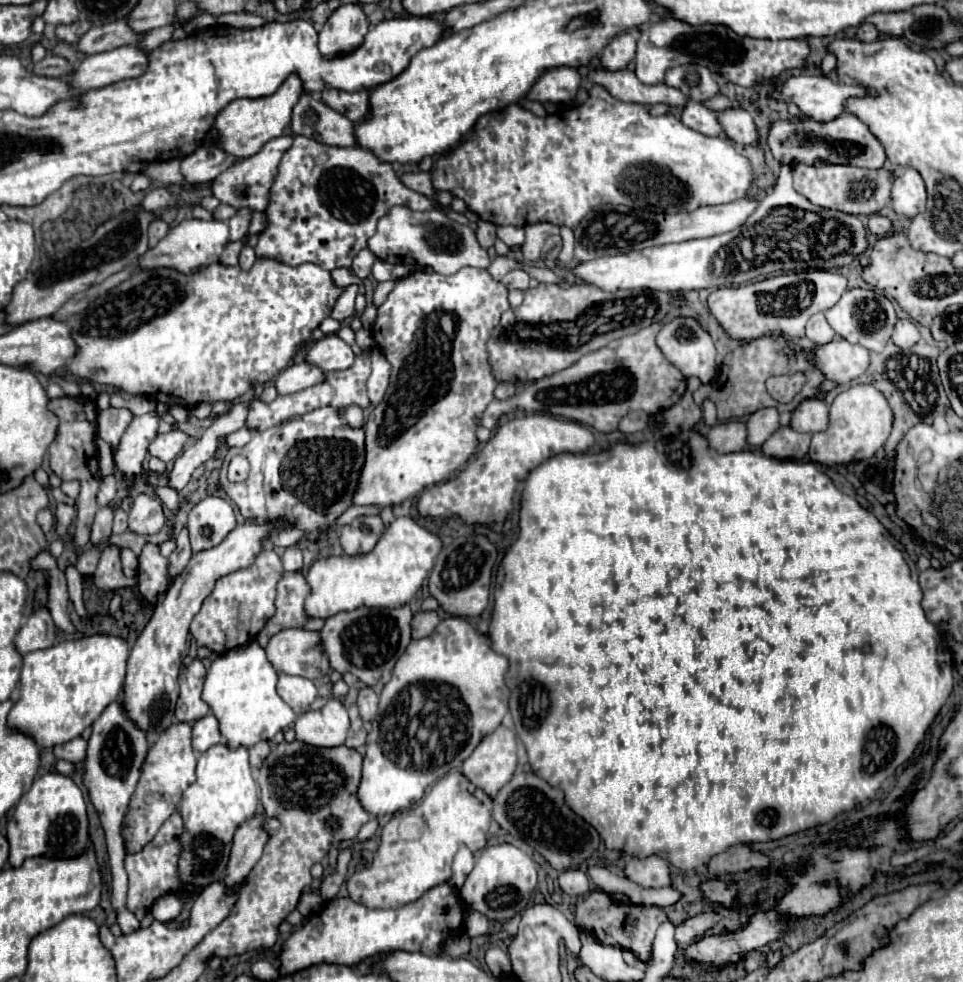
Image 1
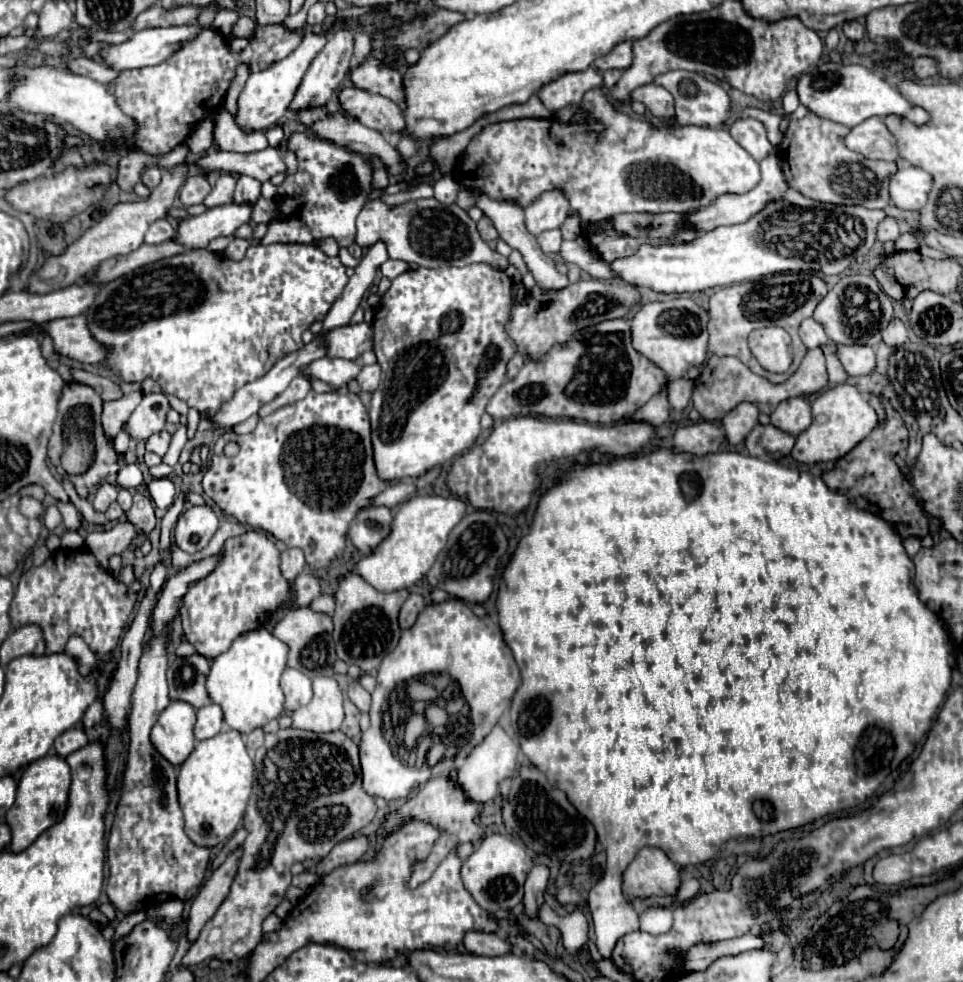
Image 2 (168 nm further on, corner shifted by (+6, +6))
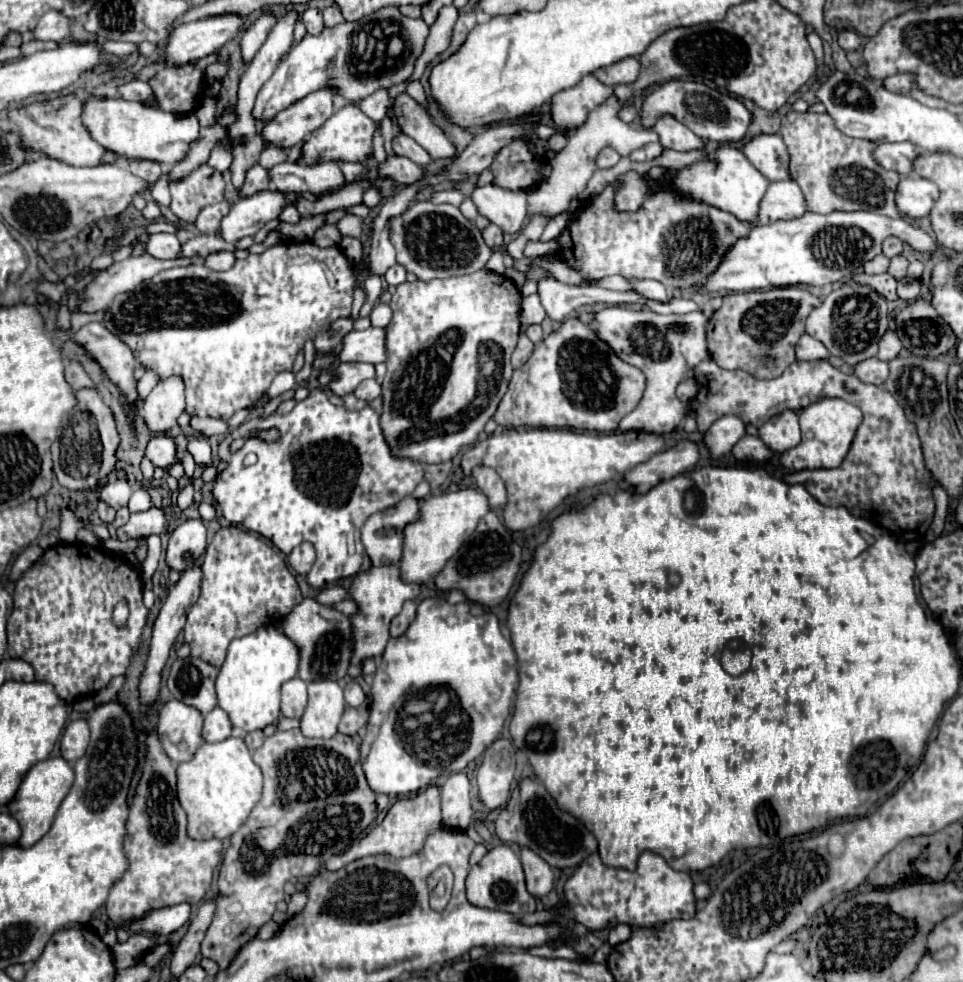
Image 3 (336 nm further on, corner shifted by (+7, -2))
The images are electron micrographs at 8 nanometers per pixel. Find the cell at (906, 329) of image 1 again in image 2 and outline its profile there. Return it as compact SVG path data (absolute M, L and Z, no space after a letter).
M891 320L889 322L889 326L883 330L883 342L885 344L889 344L889 346L903 346L905 342L907 342L907 338L909 338L909 334L907 334L907 328L905 328L905 324L901 322L901 320Z

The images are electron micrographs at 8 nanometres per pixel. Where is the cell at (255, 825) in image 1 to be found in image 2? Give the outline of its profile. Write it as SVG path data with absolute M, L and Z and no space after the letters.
M241 848L235 850L211 874L211 880L207 880L203 884L203 888L197 894L197 898L193 900L193 906L191 906L191 912L189 912L189 920L187 920L187 938L189 938L189 942L197 940L197 936L203 930L203 926L215 916L217 908L221 906L221 902L229 894L229 886L231 886L235 874L237 874L239 858L241 858Z

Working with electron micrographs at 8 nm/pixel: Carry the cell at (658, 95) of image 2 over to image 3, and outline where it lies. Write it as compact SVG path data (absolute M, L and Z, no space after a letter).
M662 114L658 116L654 130L660 136L660 144L664 148L674 148L674 150L696 150L704 146L704 140L698 138L690 128L680 124L674 116Z

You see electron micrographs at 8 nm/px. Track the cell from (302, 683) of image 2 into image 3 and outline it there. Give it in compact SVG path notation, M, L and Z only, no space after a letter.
M298 676L282 684L282 714L288 718L300 718L308 704L306 682Z

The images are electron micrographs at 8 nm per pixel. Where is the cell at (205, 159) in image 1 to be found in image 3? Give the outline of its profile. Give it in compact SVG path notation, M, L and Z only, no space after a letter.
M284 162L276 164L268 170L270 186L282 192L310 192L310 194L328 194L330 190L340 190L346 180L340 168L334 162L320 162L320 164L298 164L298 162Z

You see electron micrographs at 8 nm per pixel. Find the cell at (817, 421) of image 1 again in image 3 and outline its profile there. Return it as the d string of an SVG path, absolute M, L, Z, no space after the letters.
M784 410L772 416L764 426L760 426L758 436L776 452L782 454L788 448L800 444L800 424L794 410Z

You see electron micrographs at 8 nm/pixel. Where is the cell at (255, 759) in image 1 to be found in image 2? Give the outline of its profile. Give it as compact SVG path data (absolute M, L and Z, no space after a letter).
M255 728L253 732L249 732L249 734L245 734L243 738L245 738L245 744L247 744L247 748L249 750L255 750L255 748L259 748L261 744L263 744L263 730L261 728Z

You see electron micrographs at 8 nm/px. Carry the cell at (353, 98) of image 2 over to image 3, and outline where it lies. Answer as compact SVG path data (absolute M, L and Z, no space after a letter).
M400 132L400 134L394 136L392 148L394 148L394 152L396 152L398 156L406 156L406 158L410 158L412 162L416 162L416 164L420 164L420 166L430 162L430 154L428 154L416 140L412 140L410 136L406 136L404 132Z

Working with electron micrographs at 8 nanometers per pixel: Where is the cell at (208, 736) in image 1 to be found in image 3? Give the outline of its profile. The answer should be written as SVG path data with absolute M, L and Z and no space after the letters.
M214 708L204 716L204 728L202 728L202 738L206 742L220 742L228 738L232 732L232 724L228 720L228 714L222 708Z

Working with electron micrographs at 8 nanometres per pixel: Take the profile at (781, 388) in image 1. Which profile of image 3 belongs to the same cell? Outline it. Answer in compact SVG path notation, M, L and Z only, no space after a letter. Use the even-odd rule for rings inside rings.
M798 286L726 294L720 310L714 312L708 324L708 352L720 368L738 368L752 374L758 380L778 378L792 362L796 362L796 340L804 334L806 318L820 304L820 298L810 294L806 288ZM766 354L774 358L768 370L766 362L760 360Z

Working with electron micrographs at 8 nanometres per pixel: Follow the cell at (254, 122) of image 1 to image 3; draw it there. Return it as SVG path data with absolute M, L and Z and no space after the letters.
M394 6L382 8L356 22L324 28L318 36L306 34L290 48L272 78L260 88L252 116L258 122L268 122L306 94L324 86L336 88L350 102L360 102L378 88L404 82L410 78L416 58L422 54L426 36L428 26L422 18L406 18Z

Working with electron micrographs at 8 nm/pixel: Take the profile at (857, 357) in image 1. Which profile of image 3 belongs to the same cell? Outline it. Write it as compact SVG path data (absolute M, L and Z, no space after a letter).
M868 358L868 360L858 362L858 364L854 366L854 374L856 374L862 382L876 384L876 386L880 386L880 384L888 378L886 362L878 360L878 358Z

